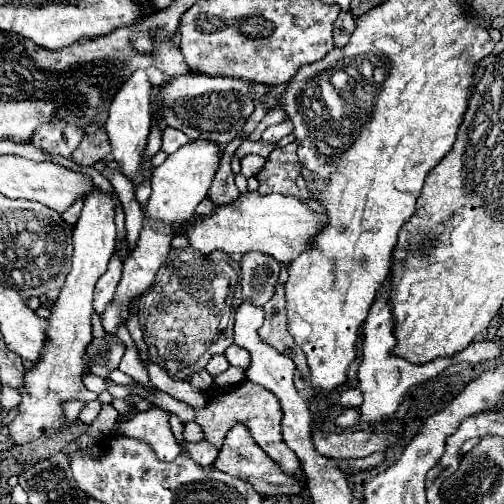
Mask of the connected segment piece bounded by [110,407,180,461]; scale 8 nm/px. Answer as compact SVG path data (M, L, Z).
M156 407L138 413L132 421L118 423L110 435L144 441L160 461L174 461L180 455L180 447L168 425L168 413Z

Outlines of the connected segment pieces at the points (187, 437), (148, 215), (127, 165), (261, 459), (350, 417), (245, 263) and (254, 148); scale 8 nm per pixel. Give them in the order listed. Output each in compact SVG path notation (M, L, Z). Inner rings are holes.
M195 421L184 425L183 436L186 443L200 443L204 439L203 430Z
M194 141L172 155L160 165L152 169L152 195L148 205L144 207L144 225L140 231L140 239L136 247L126 255L124 259L124 273L118 283L118 289L114 293L114 299L108 303L106 311L100 315L100 323L106 333L116 335L122 325L132 317L132 301L142 297L156 279L156 273L162 265L166 265L168 255L172 251L172 237L176 235L174 225L188 223L188 219L194 217L198 203L208 195L210 183L214 179L214 173L220 163L220 147L216 143L208 141Z
M142 69L134 71L130 77L126 77L126 81L116 91L116 95L110 103L108 121L104 125L110 145L112 145L112 157L114 157L114 161L120 163L122 173L132 181L140 181L138 163L140 163L140 153L144 151L144 145L146 145L146 139L150 133L150 121L152 121L150 97L152 95L154 95L154 87L152 87L150 79L146 77L146 73Z
M244 423L236 424L226 435L226 463L224 463L224 451L214 461L214 467L238 477L242 481L250 481L250 485L262 495L298 495L300 493L300 483L294 477L288 477L286 473L280 471L280 467L258 447L258 443L252 439L250 429Z
M348 407L334 419L334 425L338 429L354 429L358 425L358 419L360 419L360 409L358 407Z
M248 251L242 255L240 271L242 271L242 295L252 297L256 305L262 307L274 293L280 263L268 257L266 253Z
M258 139L258 141L244 141L240 147L238 147L238 155L240 155L240 159L244 157L244 155L248 155L248 153L258 153L258 155L262 155L262 157L266 157L266 153L268 151L272 151L276 147L276 143L264 143L262 139Z

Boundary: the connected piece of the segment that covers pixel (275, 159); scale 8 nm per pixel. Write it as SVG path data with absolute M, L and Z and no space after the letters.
M288 143L284 147L276 147L268 159L262 171L256 175L260 187L260 195L268 193L288 193L300 199L310 199L308 183L302 175L300 161L296 157L296 143Z

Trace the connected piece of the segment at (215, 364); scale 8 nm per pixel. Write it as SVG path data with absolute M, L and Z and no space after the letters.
M216 355L216 357L212 357L210 363L206 365L206 371L208 371L212 377L218 377L218 375L224 373L228 367L230 367L230 363L226 361L226 357L224 357L224 355Z

